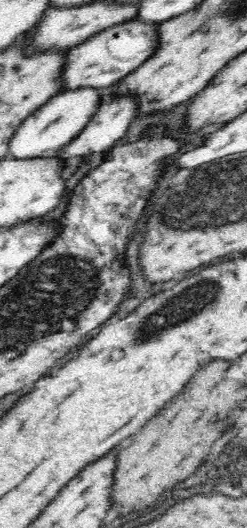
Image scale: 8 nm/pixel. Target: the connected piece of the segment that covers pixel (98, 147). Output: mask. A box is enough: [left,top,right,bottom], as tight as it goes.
[56,97,138,173]

